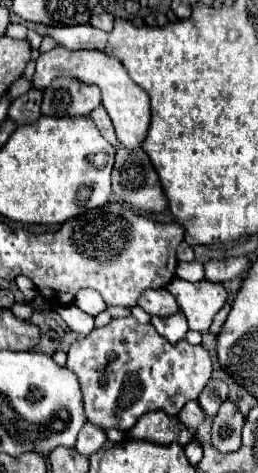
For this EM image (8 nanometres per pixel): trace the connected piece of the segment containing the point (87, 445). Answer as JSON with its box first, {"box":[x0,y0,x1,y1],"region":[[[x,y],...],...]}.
{"box":[76,422,106,456],"region":[[[86,422],[84,428],[78,434],[76,450],[80,454],[84,454],[84,456],[90,456],[96,450],[100,450],[104,442],[106,442],[106,430],[100,428],[100,426],[96,426],[96,424],[92,424],[92,422]]]}

